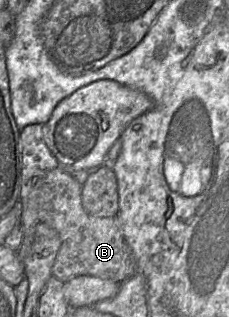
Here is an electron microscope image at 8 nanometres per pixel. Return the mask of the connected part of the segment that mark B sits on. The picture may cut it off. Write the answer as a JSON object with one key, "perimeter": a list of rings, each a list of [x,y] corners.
{"perimeter":[[[63,167],[50,171],[43,180],[39,190],[38,216],[40,222],[55,229],[61,245],[52,267],[52,276],[63,282],[82,275],[97,276],[117,283],[133,277],[137,271],[134,254],[125,240],[117,217],[96,217],[86,212],[82,204],[82,184]]]}

